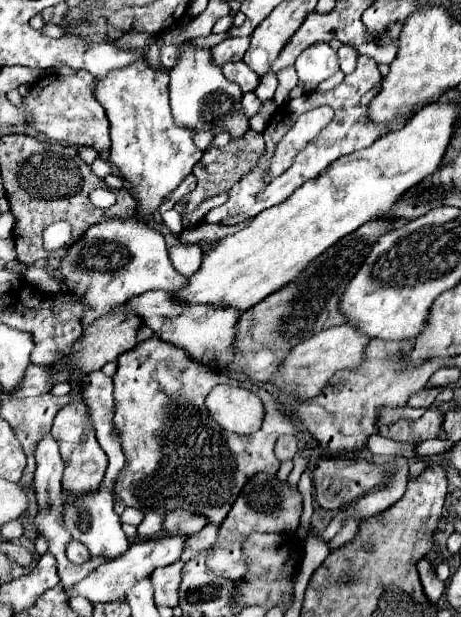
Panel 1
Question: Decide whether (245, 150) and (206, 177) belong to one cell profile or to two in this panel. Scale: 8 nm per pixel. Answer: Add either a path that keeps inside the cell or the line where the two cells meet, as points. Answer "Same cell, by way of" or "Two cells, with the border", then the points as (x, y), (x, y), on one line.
Same cell, by way of (237, 171)

